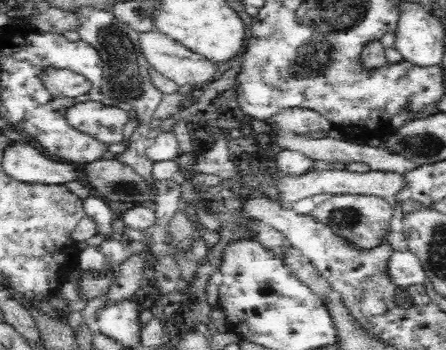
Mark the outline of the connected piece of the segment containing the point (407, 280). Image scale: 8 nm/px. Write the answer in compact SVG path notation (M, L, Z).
M395 251L388 263L388 274L390 280L401 288L422 285L428 280L419 258L412 251Z

